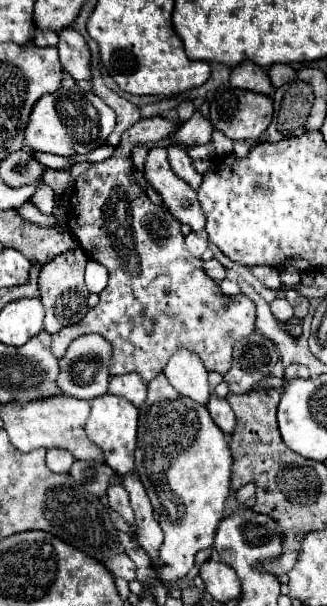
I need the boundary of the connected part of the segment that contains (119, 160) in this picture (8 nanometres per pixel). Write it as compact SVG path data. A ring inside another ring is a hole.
M163 117L141 119L137 121L137 125L131 125L123 133L119 147L109 159L101 163L93 163L77 179L75 189L69 197L67 227L77 239L77 243L83 247L87 257L107 267L109 283L101 291L101 301L95 309L89 309L87 315L77 325L65 327L53 335L51 349L55 357L61 359L67 353L69 343L77 339L79 335L99 333L113 347L113 357L109 365L111 375L139 373L141 379L149 383L163 373L169 357L177 349L189 349L197 353L203 365L207 367L207 371L217 371L225 375L233 363L233 345L255 331L255 303L243 295L229 297L219 289L219 285L203 271L203 261L199 257L193 257L185 249L181 223L163 205L155 205L147 197L139 181L133 177L133 171L135 171L133 157L131 157L133 147L145 145L145 143L157 143L173 135L175 131L177 127L169 119L163 119Z

